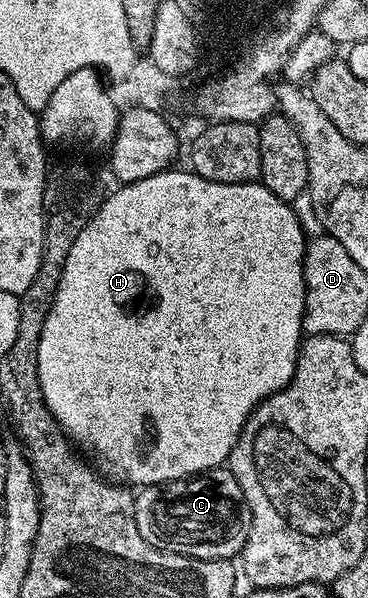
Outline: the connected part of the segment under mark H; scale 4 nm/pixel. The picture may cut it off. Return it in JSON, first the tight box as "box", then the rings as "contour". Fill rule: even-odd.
{"box":[37,167,309,487],"contour":[[[172,167],[140,181],[120,184],[115,187],[119,189],[100,200],[99,210],[85,227],[81,227],[81,235],[73,239],[73,248],[69,251],[69,259],[65,259],[61,283],[57,283],[37,351],[39,390],[64,433],[80,450],[88,449],[103,460],[108,478],[119,478],[135,487],[176,481],[192,477],[194,473],[204,473],[206,469],[220,468],[230,458],[251,412],[266,397],[281,391],[291,382],[299,358],[299,346],[305,337],[303,312],[307,306],[307,288],[303,256],[309,237],[303,234],[303,225],[291,210],[294,208],[277,199],[277,195],[262,183],[217,183],[184,169]]]}

